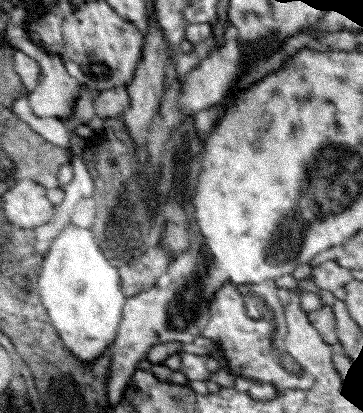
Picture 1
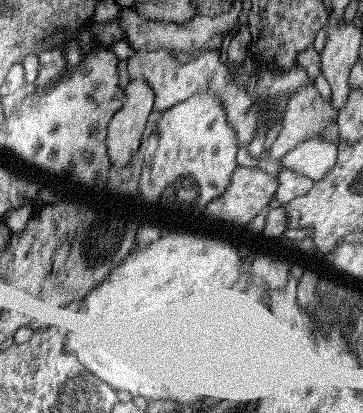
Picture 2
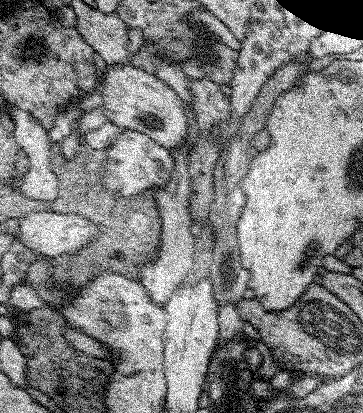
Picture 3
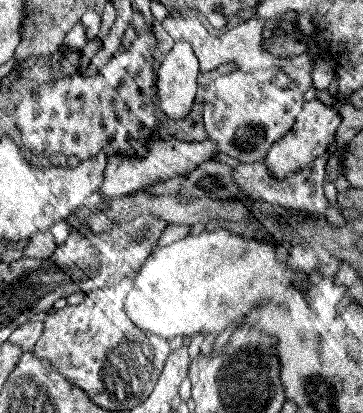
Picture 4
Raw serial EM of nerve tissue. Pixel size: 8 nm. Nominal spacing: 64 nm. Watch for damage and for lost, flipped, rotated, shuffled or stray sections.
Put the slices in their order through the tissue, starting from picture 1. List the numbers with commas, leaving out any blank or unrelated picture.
1, 3, 4, 2

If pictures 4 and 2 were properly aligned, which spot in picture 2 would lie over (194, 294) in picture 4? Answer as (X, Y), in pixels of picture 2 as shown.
(166, 296)

